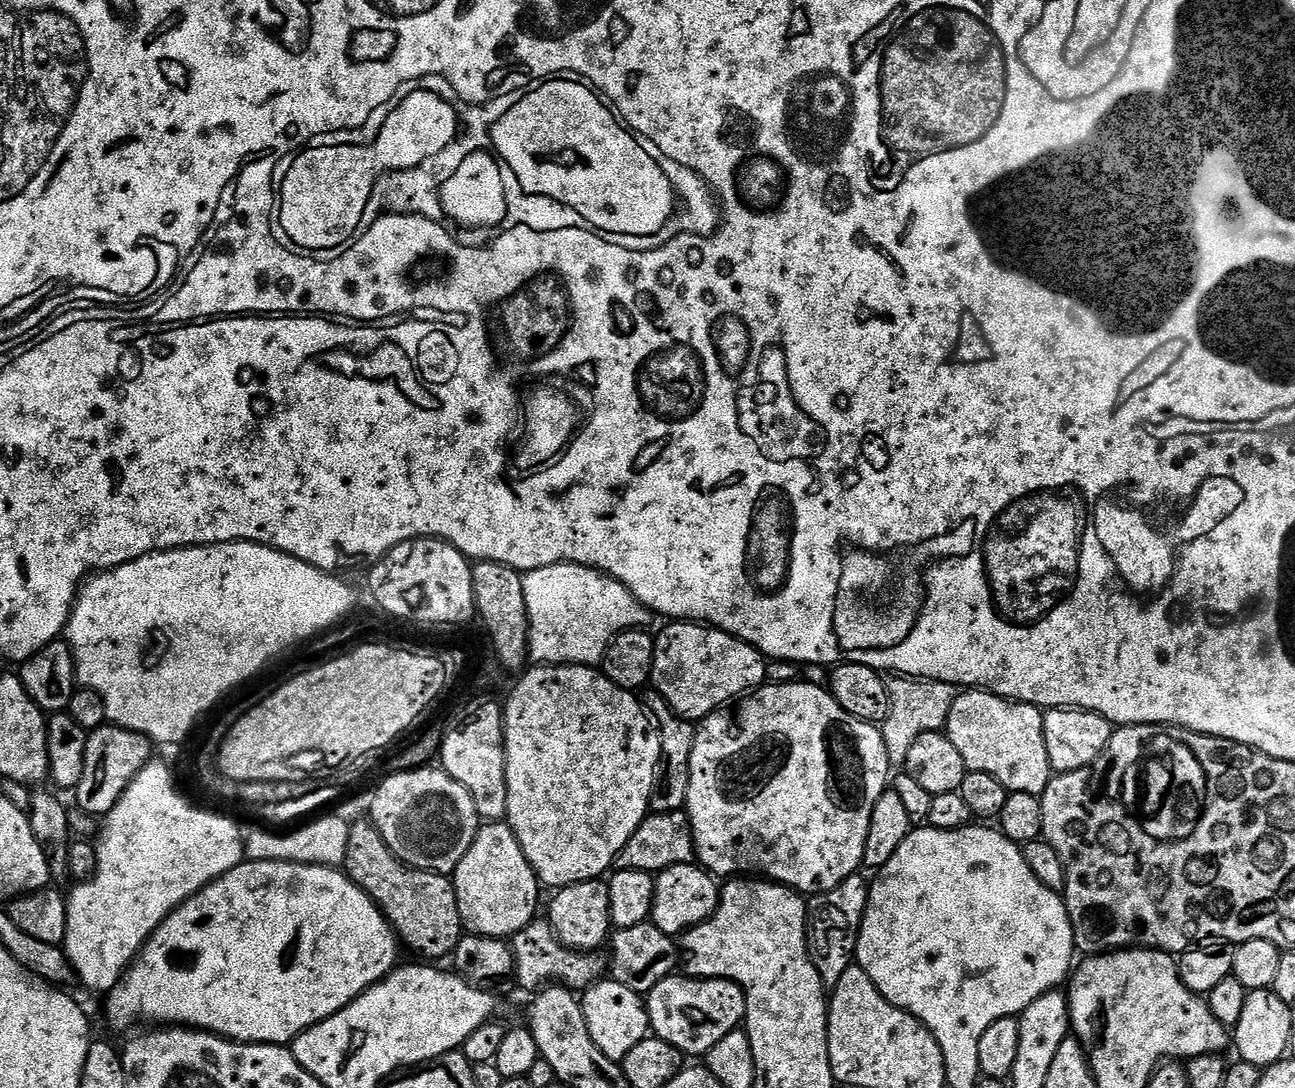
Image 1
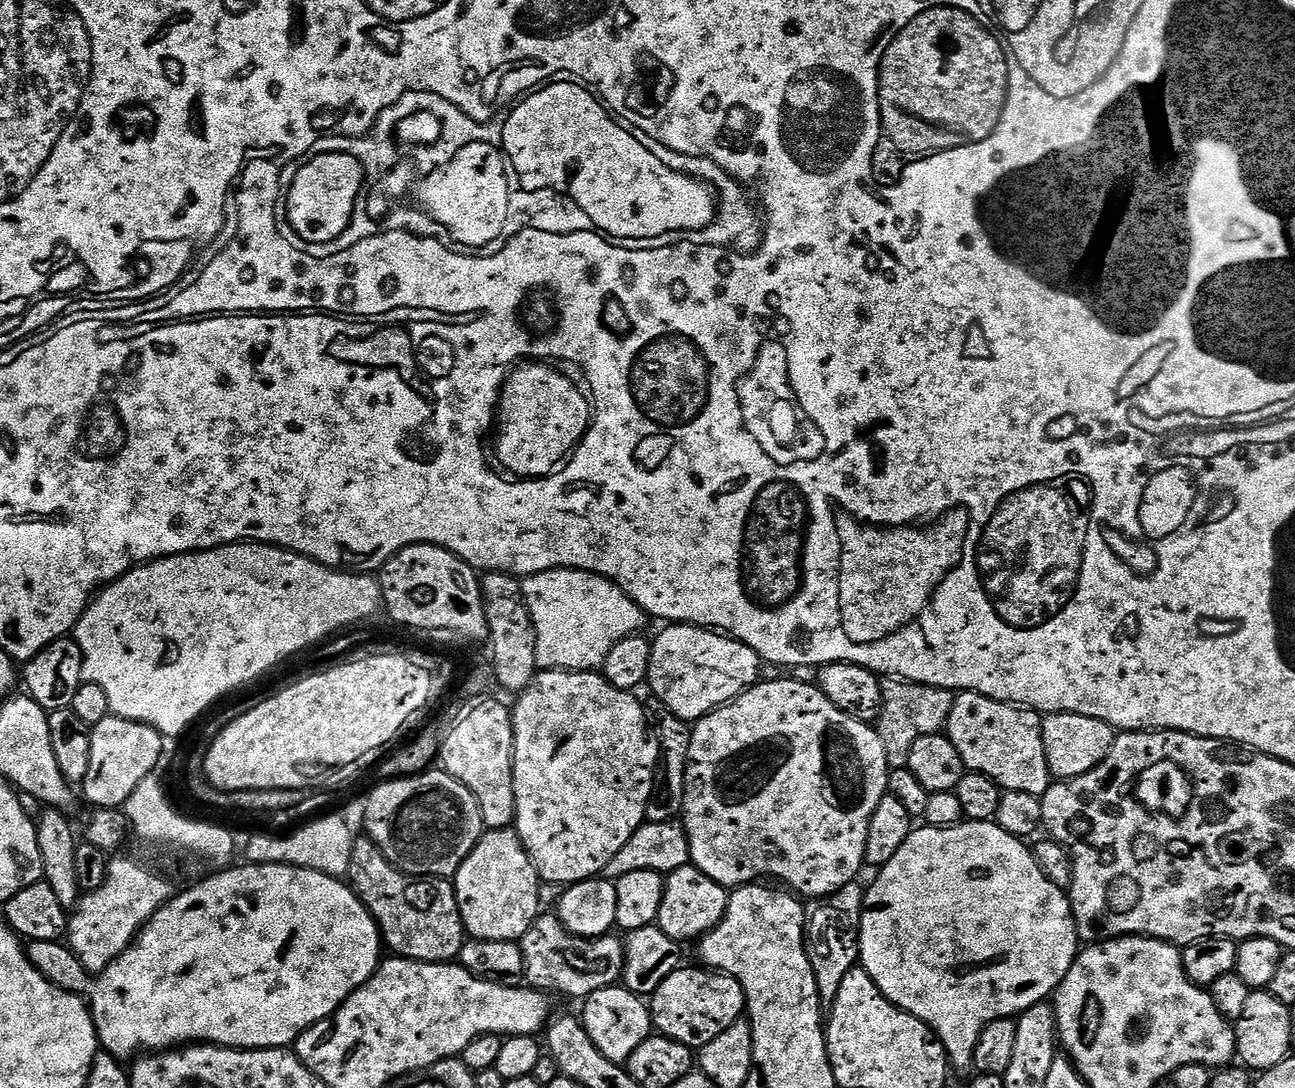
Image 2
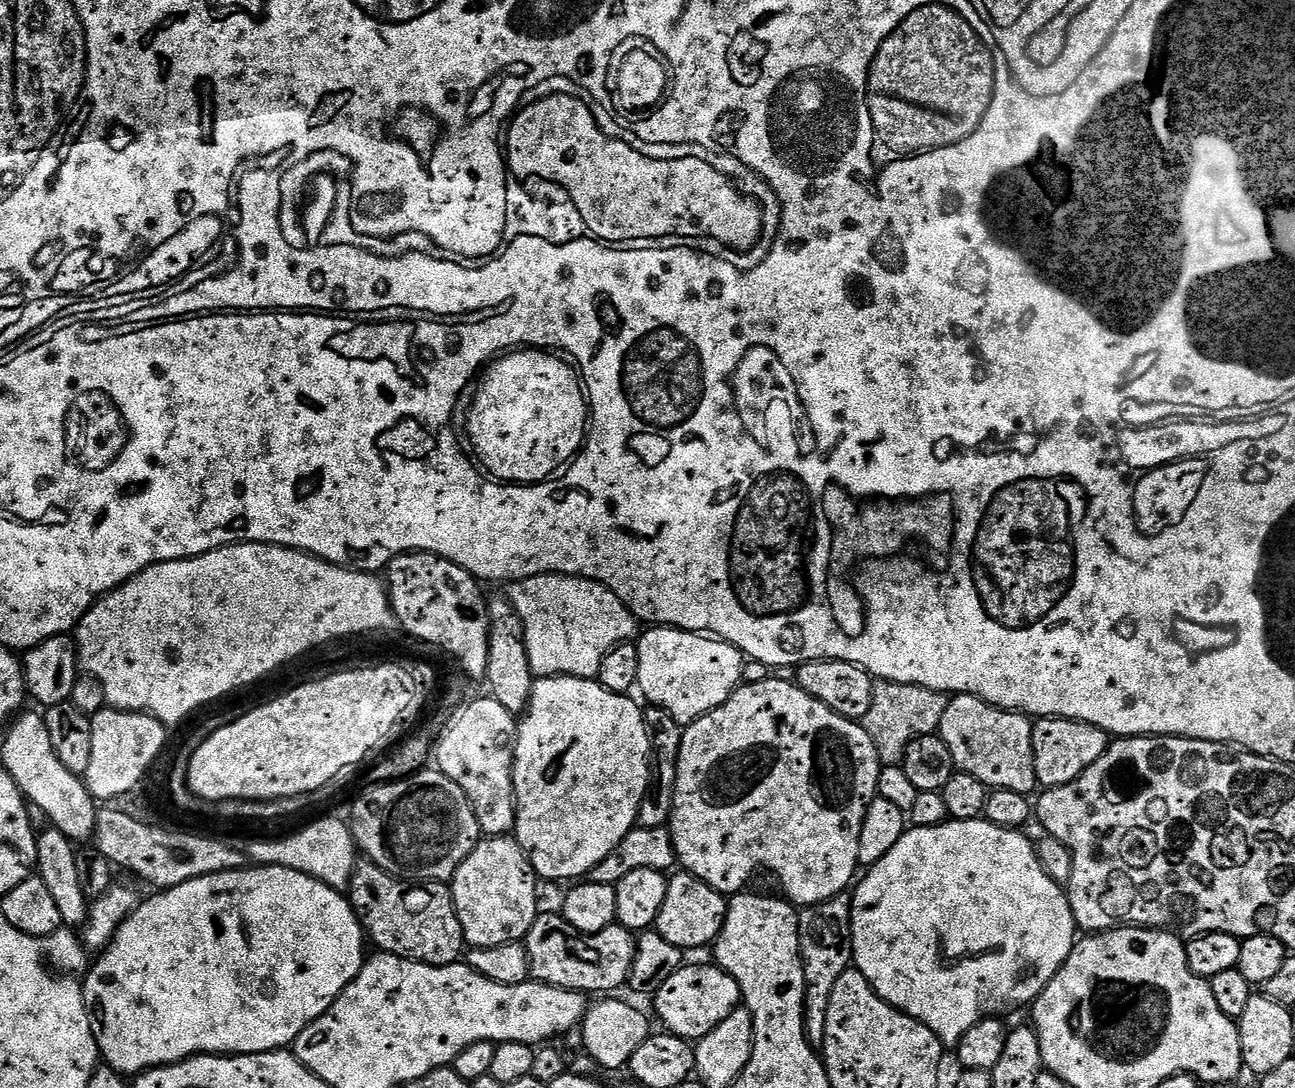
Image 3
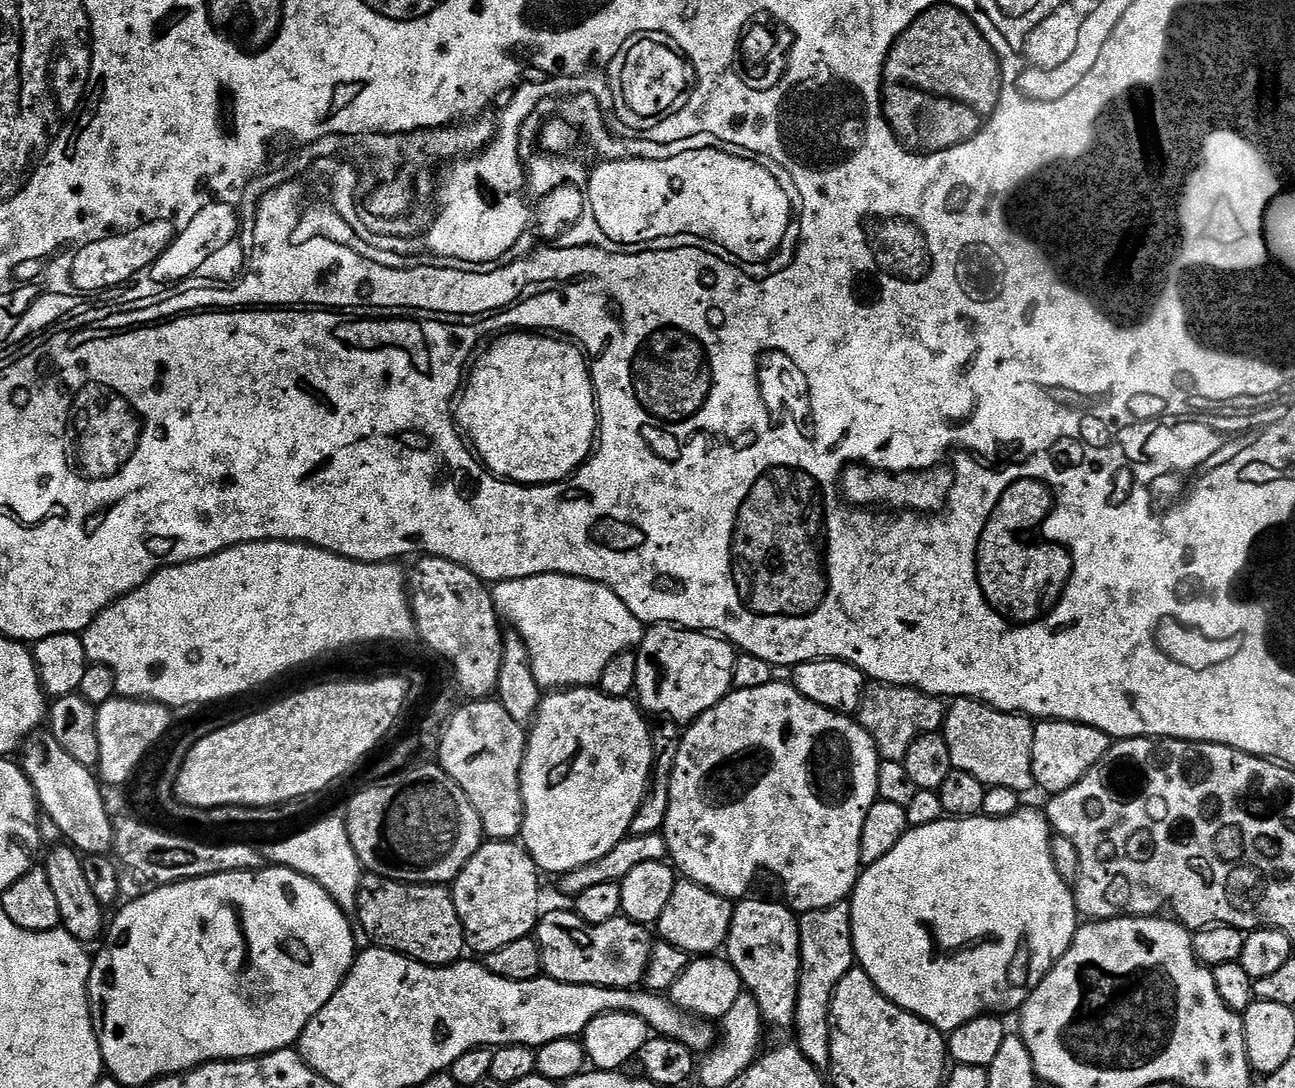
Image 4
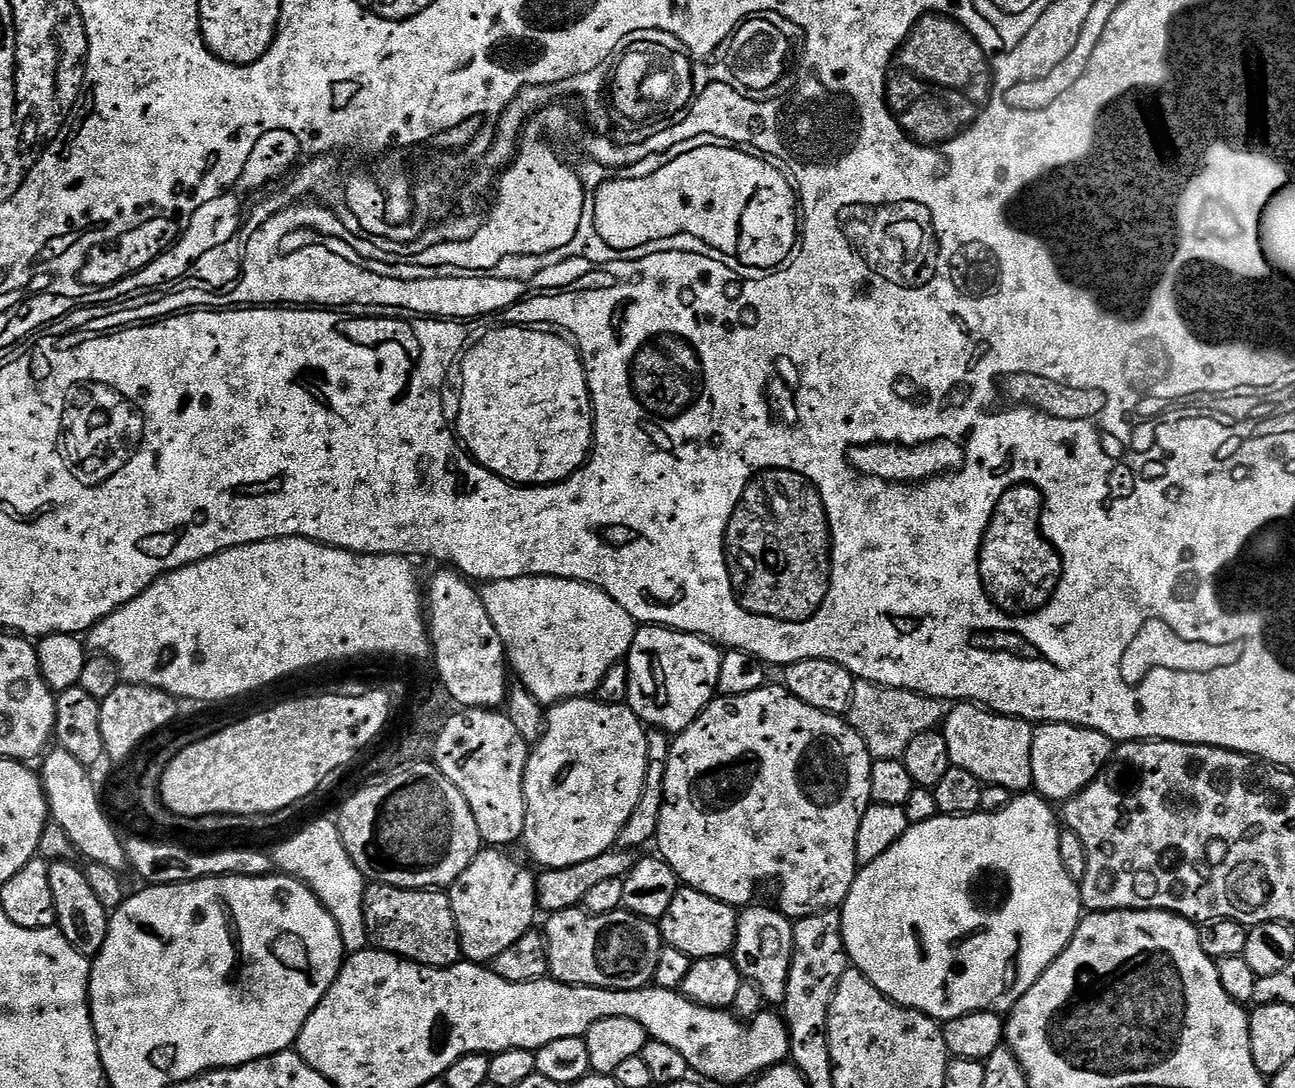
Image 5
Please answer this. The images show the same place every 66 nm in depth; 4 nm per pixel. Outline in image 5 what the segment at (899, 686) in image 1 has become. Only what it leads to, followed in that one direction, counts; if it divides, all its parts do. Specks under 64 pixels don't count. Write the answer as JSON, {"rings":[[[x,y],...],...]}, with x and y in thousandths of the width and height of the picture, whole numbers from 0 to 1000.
{"rings":[[[662,624],[653,661],[664,676],[666,682],[669,682],[674,699],[693,699],[697,696],[700,686],[703,686],[703,682],[709,678],[709,675],[725,670],[733,653],[733,648],[728,643]]]}

